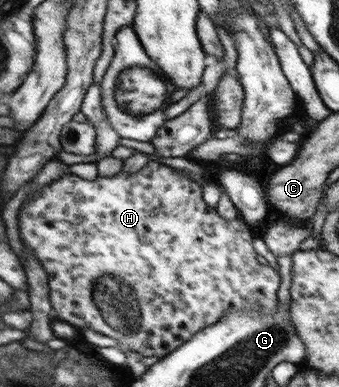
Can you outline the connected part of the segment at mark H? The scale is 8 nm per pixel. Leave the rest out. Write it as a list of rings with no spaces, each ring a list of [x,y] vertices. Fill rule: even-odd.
[[[149,160],[145,167],[137,173],[119,172],[112,177],[97,176],[95,180],[85,180],[75,174],[67,173],[52,181],[49,185],[40,187],[23,202],[19,211],[19,235],[27,251],[33,251],[35,257],[47,273],[49,300],[54,309],[55,317],[74,325],[80,330],[93,329],[101,335],[115,339],[121,349],[128,349],[144,357],[157,356],[165,358],[169,353],[181,348],[182,343],[189,341],[199,330],[215,325],[230,311],[250,309],[264,311],[272,315],[278,304],[277,292],[281,277],[269,265],[261,265],[253,249],[253,233],[240,219],[225,221],[216,208],[211,207],[204,199],[202,186],[185,176],[181,170],[176,170],[160,162]]]

